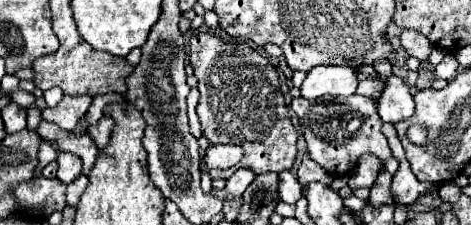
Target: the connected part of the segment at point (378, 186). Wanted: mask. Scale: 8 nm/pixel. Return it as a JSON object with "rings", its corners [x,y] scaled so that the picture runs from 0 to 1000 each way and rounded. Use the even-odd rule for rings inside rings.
{"rings":[[[824,764],[803,773],[794,827],[786,836],[786,871],[781,871],[781,907],[786,916],[807,924],[815,907],[837,907],[837,880],[828,862],[828,809],[832,809],[832,782]]]}

